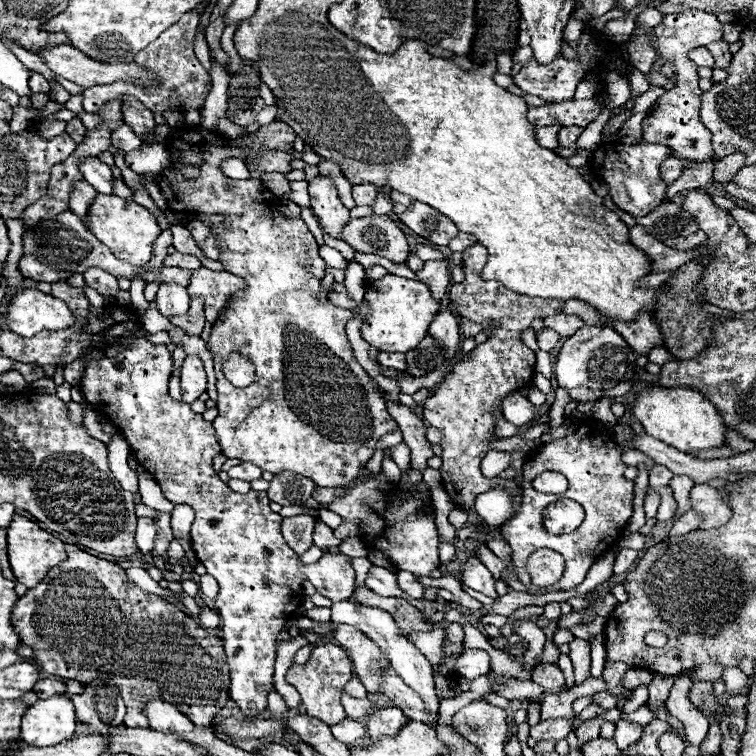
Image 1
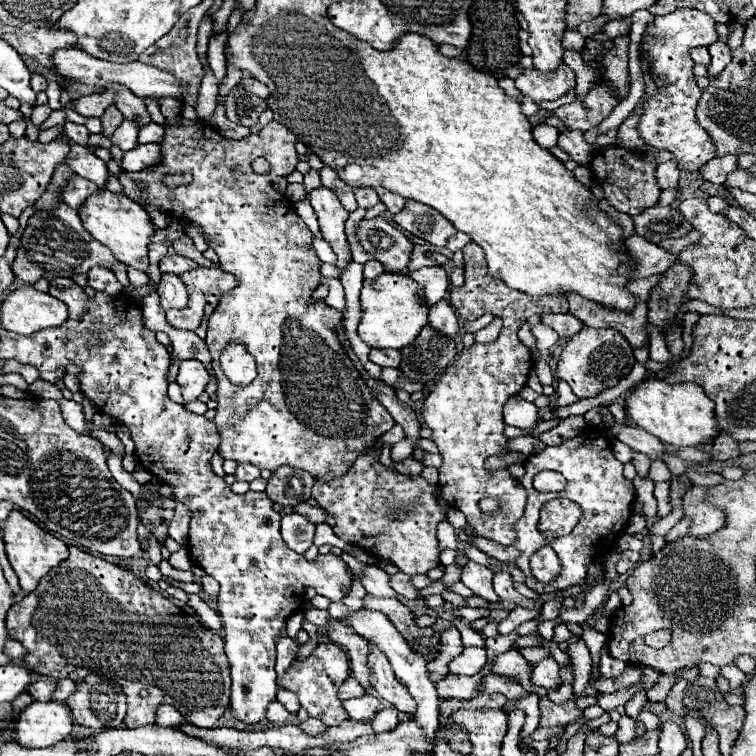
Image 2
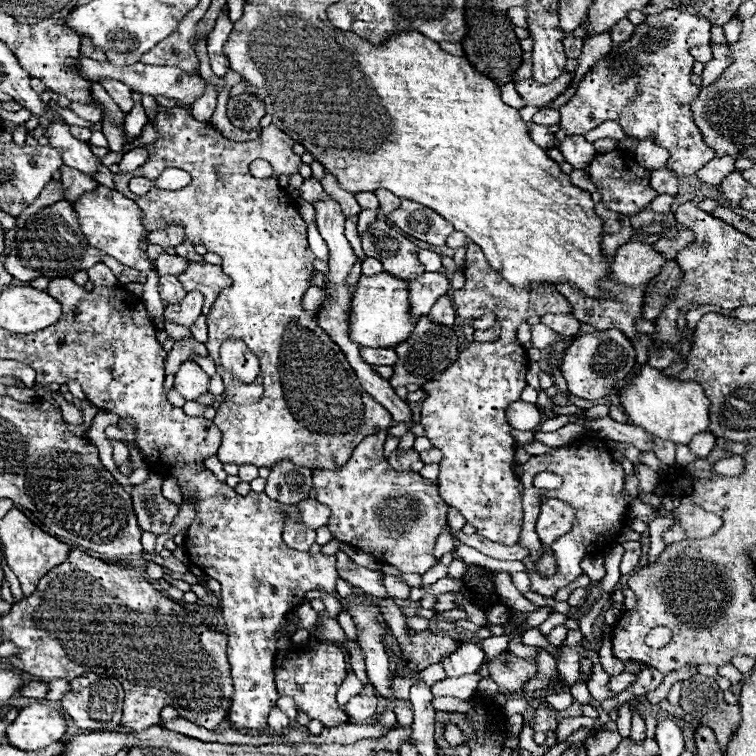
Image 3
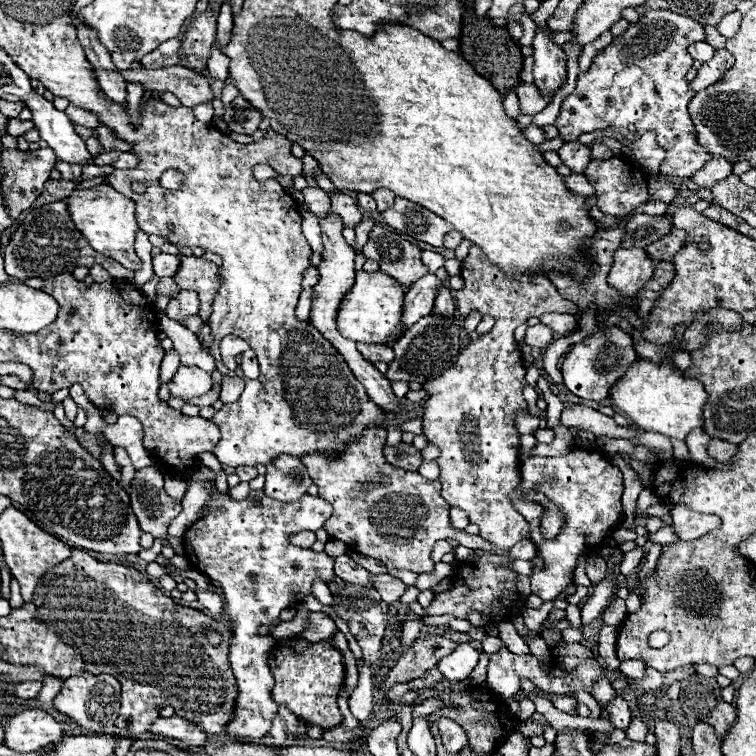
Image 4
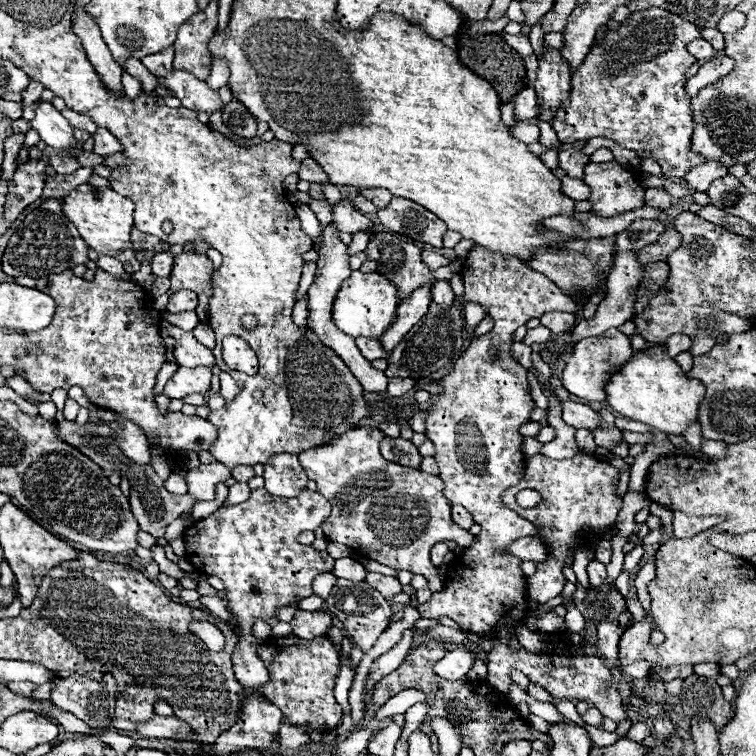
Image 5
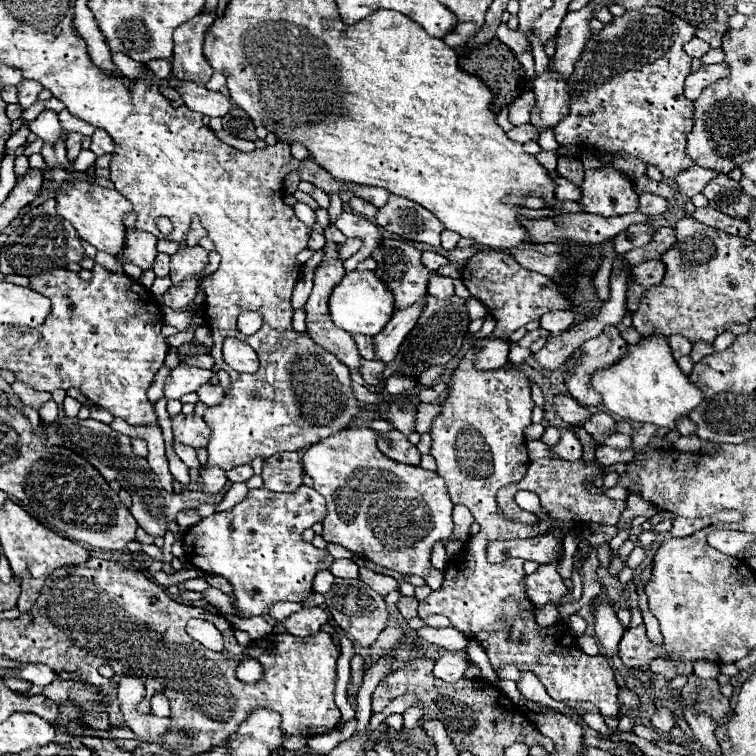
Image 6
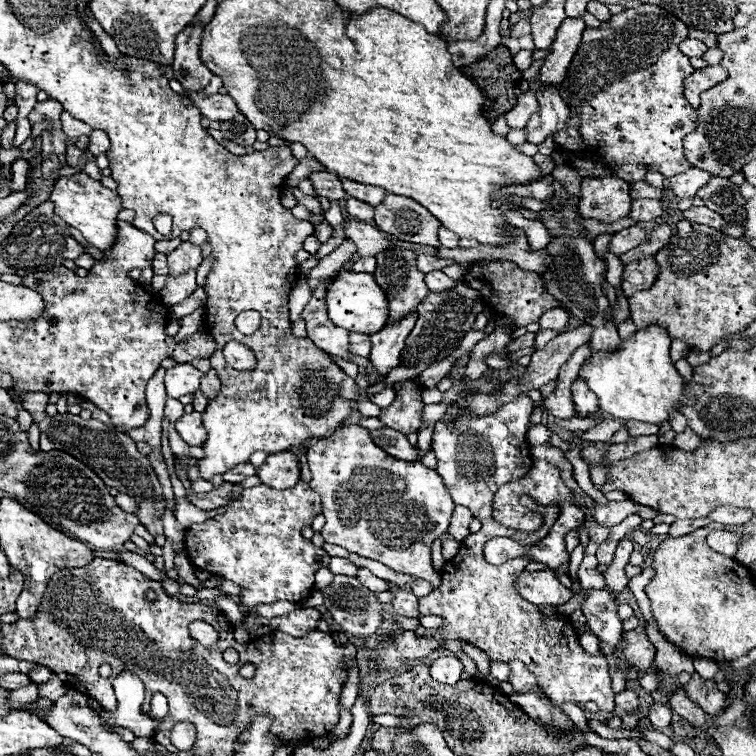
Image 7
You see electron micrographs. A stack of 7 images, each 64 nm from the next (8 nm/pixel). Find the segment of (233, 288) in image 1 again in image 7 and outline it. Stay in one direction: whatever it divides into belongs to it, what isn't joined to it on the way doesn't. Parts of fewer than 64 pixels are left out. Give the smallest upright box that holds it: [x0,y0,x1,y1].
[168,242,202,278]

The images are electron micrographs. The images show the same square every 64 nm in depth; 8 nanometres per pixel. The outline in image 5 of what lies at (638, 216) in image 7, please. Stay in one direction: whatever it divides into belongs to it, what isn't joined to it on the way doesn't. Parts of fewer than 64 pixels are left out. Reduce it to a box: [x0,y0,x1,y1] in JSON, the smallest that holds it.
[646,188,672,210]

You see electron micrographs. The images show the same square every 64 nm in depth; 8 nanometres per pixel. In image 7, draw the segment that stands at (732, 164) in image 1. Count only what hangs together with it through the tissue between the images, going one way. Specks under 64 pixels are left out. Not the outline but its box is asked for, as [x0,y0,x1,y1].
[670,168,712,198]

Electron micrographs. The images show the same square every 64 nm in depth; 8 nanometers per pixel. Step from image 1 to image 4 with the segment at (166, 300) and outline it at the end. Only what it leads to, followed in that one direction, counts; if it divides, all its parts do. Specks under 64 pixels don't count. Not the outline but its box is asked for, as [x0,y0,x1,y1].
[156,278,180,298]

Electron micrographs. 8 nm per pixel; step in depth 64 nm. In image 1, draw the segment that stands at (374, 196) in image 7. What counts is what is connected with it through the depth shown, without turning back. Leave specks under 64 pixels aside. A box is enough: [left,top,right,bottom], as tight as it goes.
[390,190,412,214]

